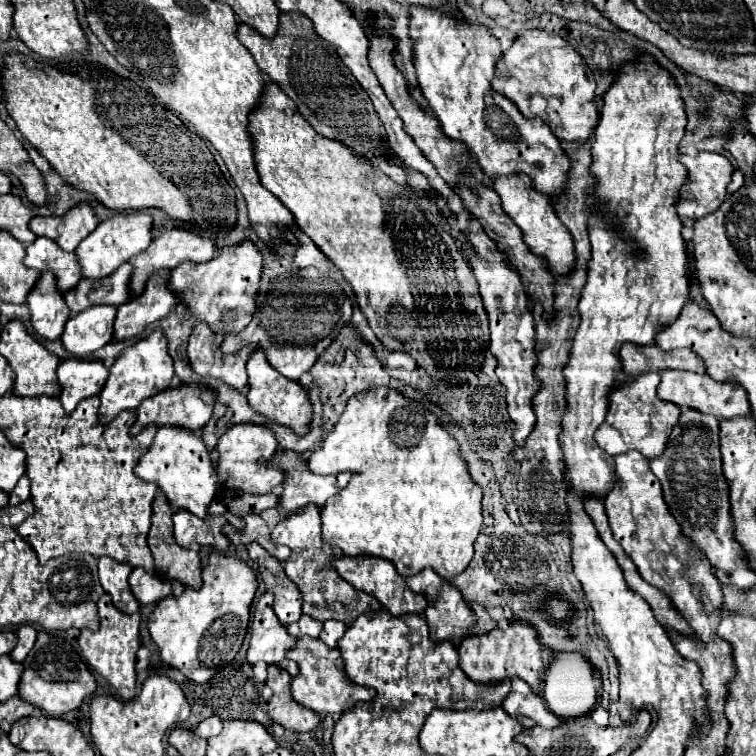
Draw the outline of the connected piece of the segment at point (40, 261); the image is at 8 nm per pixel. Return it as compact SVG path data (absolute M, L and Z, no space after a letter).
M37 238L31 246L27 246L25 264L39 272L55 272L61 292L75 288L75 284L79 284L79 280L83 278L79 262L75 260L75 252L63 252L63 248L55 244L55 240L47 238Z

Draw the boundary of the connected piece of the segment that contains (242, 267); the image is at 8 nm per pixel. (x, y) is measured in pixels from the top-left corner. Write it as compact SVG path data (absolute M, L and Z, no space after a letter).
M243 240L237 246L223 248L223 254L203 264L179 264L171 272L171 288L179 294L179 300L187 302L187 310L205 320L213 332L241 332L255 314L255 298L259 294L259 282L263 274L263 256L251 240Z

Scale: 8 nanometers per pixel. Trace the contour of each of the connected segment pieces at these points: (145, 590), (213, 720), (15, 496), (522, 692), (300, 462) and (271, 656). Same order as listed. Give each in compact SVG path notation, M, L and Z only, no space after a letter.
M133 568L129 576L129 584L141 606L147 606L171 596L171 582L161 580L153 574L147 574L143 568Z
M209 716L195 728L195 734L201 738L211 738L219 732L221 732L221 718L219 716Z
M23 476L17 486L9 492L9 504L15 506L15 504L21 504L25 500L29 500L29 490L31 490L31 480L27 480L27 476Z
M511 680L511 682L513 682L511 692L503 700L503 710L507 714L515 716L525 728L531 728L531 726L555 728L561 724L559 716L549 712L547 704L543 704L543 698L531 692L531 688L523 684L523 680Z
M293 450L277 452L273 456L273 464L285 470L283 494L279 504L285 510L285 516L293 514L297 508L303 508L311 502L323 506L327 498L331 498L335 492L347 486L351 478L351 474L347 472L333 474L333 476L315 476L307 472L307 460L303 460L301 454Z
M265 592L253 610L253 622L251 622L251 640L247 650L247 660L251 664L255 662L267 662L277 664L285 668L291 676L297 676L299 668L293 660L287 658L287 652L295 646L297 638L287 632L283 624L279 624L279 618L273 612L273 596L271 592Z

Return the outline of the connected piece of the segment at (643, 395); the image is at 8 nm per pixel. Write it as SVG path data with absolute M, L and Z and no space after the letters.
M649 372L647 376L637 376L633 384L621 384L611 392L607 418L595 432L595 440L603 452L617 456L629 450L637 450L647 460L655 460L655 456L661 456L665 452L669 432L679 418L679 406L661 402L657 398L657 384L659 376Z

